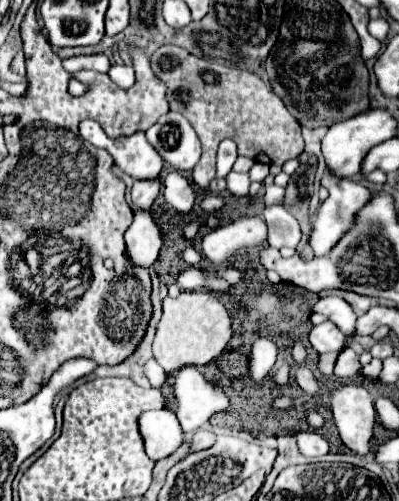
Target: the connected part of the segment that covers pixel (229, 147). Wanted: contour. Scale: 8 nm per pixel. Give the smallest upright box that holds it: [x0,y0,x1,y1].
[217,139,237,177]

